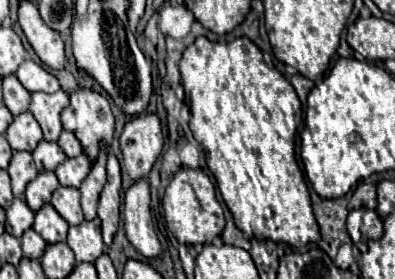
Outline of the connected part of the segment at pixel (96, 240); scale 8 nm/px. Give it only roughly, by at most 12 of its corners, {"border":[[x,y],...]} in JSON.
{"border":[[100,220],[70,226],[76,262],[94,262],[106,250]]}

